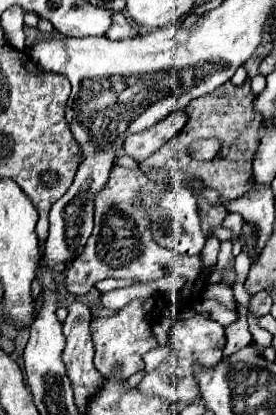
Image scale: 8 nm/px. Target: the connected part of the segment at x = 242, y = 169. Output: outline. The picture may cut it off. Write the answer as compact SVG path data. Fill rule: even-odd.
M230 81L224 83L222 87L218 87L216 91L190 101L190 105L186 107L188 113L188 123L186 127L180 131L180 135L176 135L178 141L168 141L164 143L158 153L150 155L144 163L158 167L158 169L180 169L186 171L194 177L198 177L204 185L208 185L210 189L216 189L222 197L226 199L238 199L242 197L250 183L250 171L252 171L252 159L254 153L258 149L260 143L260 129L258 129L258 117L254 115L252 109L252 101L254 101L254 93L250 91L250 83L244 83L242 87L234 87ZM200 137L220 137L226 143L224 153L210 163L190 163L190 155L186 155L186 147Z

